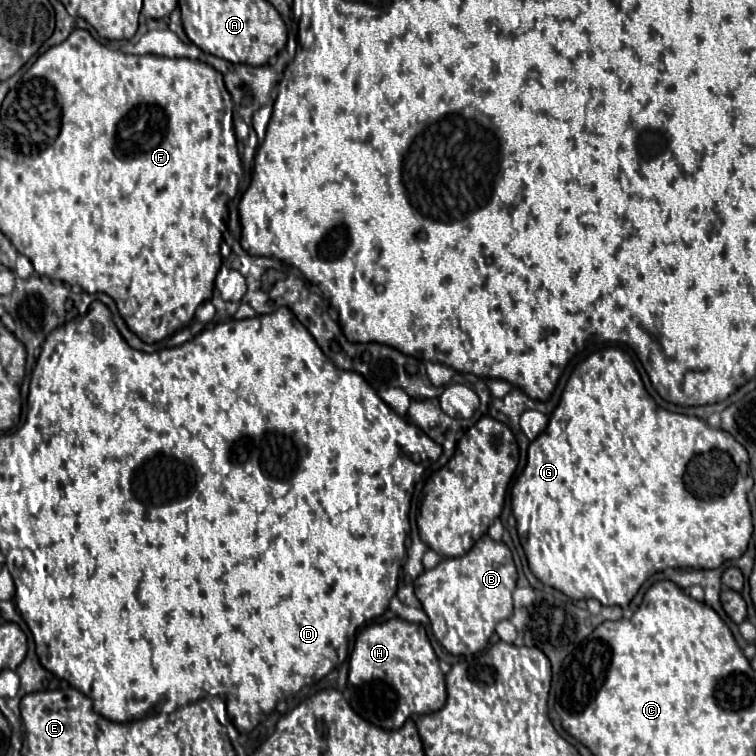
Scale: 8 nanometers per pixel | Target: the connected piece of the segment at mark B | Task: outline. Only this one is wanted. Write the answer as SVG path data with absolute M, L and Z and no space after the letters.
M486 534L462 558L446 558L436 568L424 570L414 582L414 592L416 592L418 600L422 602L424 612L430 618L436 640L450 654L466 656L466 654L476 654L476 652L484 650L490 636L494 634L496 624L500 620L506 620L512 616L512 592L516 588L516 580L518 580L518 574L516 574L516 566L514 566L508 546L504 546L504 542L494 542Z

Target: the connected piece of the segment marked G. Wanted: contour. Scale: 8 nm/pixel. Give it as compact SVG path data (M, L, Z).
M606 348L602 352L594 352L592 356L588 356L582 364L578 364L574 368L572 376L564 388L562 400L550 416L546 434L540 434L530 444L528 454L530 454L528 464L512 486L512 512L518 522L520 544L526 552L532 574L542 584L548 584L548 586L564 592L570 598L594 598L604 606L622 606L624 608L634 598L638 588L654 572L660 572L664 568L706 568L706 570L718 568L722 562L740 558L746 552L748 540L752 536L752 514L750 514L750 506L746 500L746 494L752 488L752 476L750 476L750 464L748 464L748 454L746 454L744 446L740 442L736 442L728 432L712 430L706 422L702 422L696 416L684 416L684 414L674 414L674 412L662 410L654 402L654 398L650 398L650 394L646 392L646 388L640 380L640 374L632 364L632 358L618 348Z

